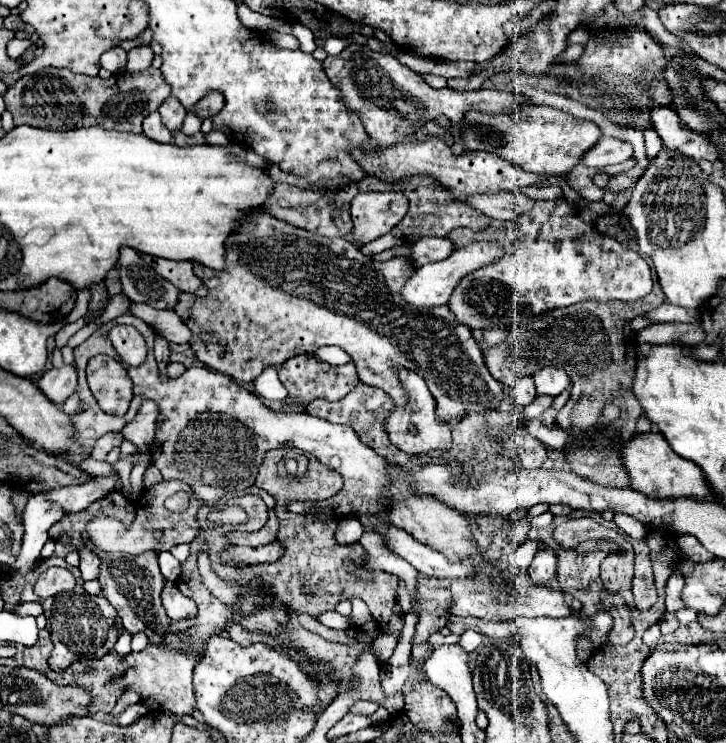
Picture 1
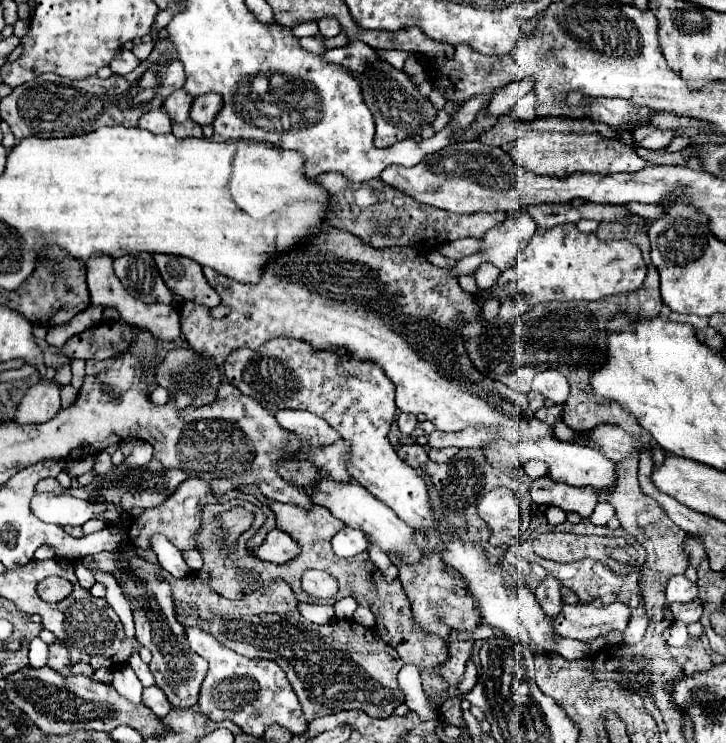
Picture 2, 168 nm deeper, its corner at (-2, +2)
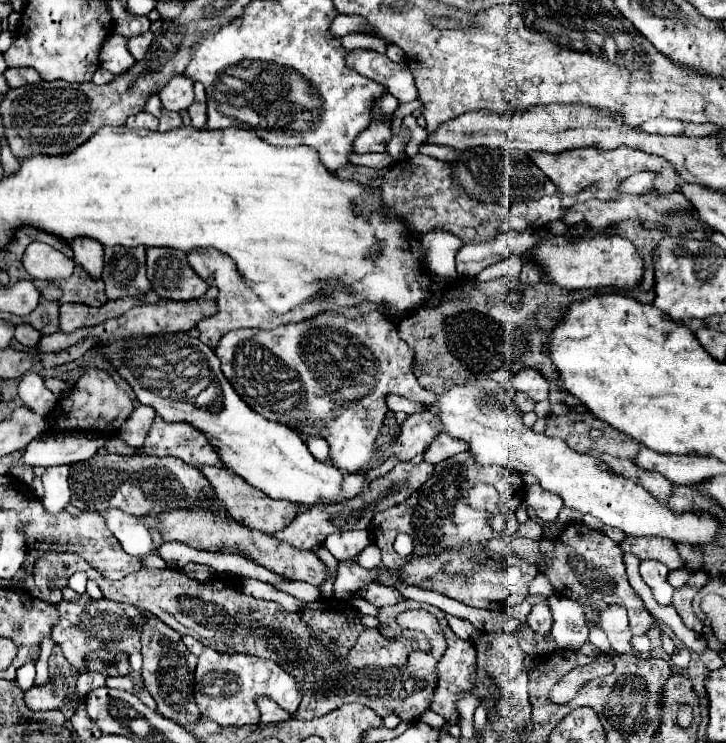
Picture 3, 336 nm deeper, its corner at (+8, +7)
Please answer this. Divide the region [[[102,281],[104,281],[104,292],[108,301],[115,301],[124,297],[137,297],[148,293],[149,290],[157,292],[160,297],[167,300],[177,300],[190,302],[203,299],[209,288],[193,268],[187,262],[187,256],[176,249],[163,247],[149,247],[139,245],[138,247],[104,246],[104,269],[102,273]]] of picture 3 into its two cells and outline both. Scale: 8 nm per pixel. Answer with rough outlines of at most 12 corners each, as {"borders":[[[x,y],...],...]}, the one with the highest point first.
{"borders":[[[104,246],[112,302],[152,290],[146,247]],[[146,248],[146,277],[167,300],[203,299],[209,288],[176,249]]]}

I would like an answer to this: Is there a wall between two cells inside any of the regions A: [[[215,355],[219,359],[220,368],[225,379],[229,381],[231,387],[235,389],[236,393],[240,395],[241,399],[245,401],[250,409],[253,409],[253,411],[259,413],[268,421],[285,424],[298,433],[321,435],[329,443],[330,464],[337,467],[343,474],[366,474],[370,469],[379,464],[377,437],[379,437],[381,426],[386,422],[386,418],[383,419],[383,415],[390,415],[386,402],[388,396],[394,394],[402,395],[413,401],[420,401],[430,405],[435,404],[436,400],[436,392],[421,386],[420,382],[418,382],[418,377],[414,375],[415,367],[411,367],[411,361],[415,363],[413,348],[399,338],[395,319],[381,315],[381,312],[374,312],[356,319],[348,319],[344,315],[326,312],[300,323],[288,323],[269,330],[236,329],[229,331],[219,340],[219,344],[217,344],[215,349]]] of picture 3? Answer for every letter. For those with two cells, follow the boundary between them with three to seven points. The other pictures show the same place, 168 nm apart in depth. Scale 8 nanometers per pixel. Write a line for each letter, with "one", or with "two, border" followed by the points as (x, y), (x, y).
A: one

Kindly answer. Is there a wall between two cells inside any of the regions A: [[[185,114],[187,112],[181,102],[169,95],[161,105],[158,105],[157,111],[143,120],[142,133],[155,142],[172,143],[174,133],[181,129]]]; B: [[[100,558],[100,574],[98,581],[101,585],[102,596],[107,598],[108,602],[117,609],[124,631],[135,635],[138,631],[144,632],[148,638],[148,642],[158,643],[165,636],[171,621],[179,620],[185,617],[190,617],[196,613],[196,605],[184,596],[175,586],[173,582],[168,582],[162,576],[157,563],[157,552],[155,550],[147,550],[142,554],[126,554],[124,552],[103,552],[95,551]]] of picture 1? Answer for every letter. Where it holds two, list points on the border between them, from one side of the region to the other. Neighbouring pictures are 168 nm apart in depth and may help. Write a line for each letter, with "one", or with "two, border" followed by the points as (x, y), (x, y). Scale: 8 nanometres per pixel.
A: two, border (155, 111), (159, 114), (161, 122), (173, 133)
B: two, border (166, 581), (160, 593), (161, 603), (165, 613), (172, 620)

